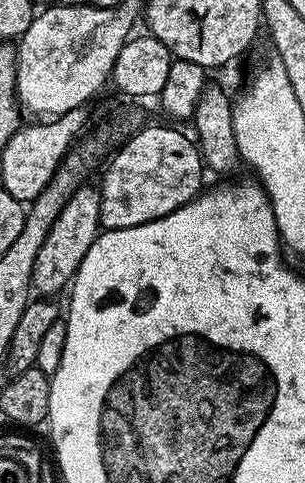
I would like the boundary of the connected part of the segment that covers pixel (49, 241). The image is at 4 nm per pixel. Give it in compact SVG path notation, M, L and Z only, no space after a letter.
M91 184L80 186L61 208L61 216L53 220L53 228L49 228L49 236L45 236L45 244L41 244L41 252L37 252L37 261L33 264L31 285L39 296L55 296L58 290L66 291L70 287L76 272L81 268L81 260L85 260L85 252L93 244L93 240L101 233L101 208L103 199L100 191Z

